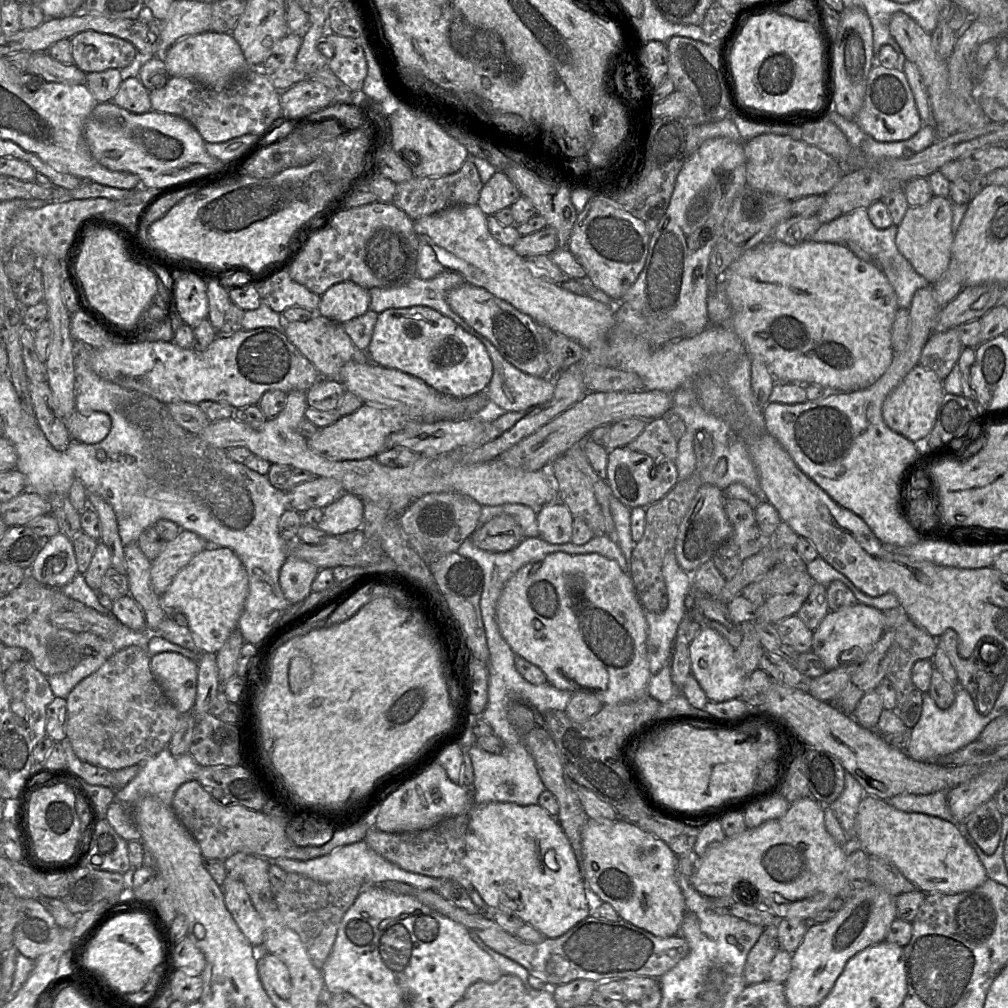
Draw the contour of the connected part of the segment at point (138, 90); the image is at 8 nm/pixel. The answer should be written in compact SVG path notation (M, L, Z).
M138 77L128 78L111 101L134 114L143 114L151 111L149 92Z

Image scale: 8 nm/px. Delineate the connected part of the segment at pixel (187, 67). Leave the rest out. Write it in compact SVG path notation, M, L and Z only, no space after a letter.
M212 31L190 35L177 41L163 54L169 76L193 79L211 89L221 91L252 67L231 33Z

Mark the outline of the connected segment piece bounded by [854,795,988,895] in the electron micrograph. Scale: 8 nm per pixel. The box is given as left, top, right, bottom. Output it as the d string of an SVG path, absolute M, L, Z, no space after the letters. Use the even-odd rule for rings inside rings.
M865 795L858 806L854 831L854 846L894 864L924 893L959 894L981 886L988 879L985 867L959 824L923 813L904 812L886 800Z

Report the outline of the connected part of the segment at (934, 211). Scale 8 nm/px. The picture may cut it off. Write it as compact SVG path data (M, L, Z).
M933 196L926 204L909 206L896 234L899 252L911 263L915 271L929 284L934 284L948 269L951 261L953 203L949 197Z

